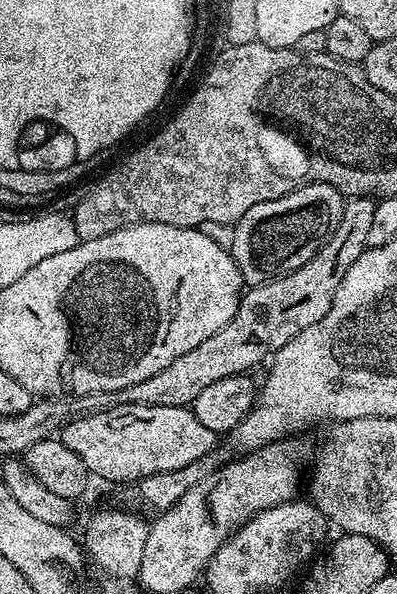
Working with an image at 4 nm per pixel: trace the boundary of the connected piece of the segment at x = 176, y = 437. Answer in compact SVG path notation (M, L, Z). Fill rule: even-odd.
M118 405L68 421L57 437L77 455L77 459L81 459L81 463L85 463L92 478L130 483L137 483L161 471L177 471L177 467L200 461L212 452L211 448L217 441L217 434L204 427L195 412L185 405Z

